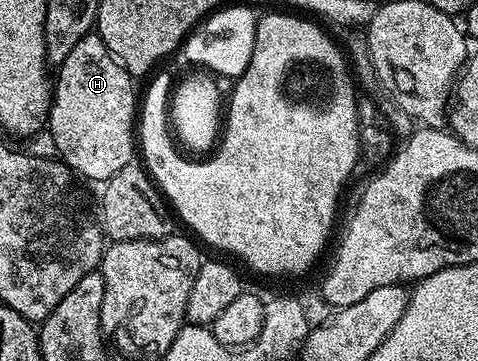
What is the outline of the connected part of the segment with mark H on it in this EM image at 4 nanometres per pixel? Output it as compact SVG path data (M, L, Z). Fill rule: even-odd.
M89 34L82 38L82 42L78 42L78 46L74 46L74 50L70 50L70 54L66 54L66 58L58 66L57 74L54 76L54 87L52 90L52 104L48 107L48 122L46 132L52 135L52 144L57 148L59 159L67 164L72 169L77 177L85 176L88 180L97 180L103 182L110 179L114 174L118 174L118 170L122 170L122 166L126 163L124 156L124 148L133 147L134 144L134 129L138 124L138 88L134 85L134 78L122 67L115 54L108 49L106 42L102 42L102 38L95 34Z

